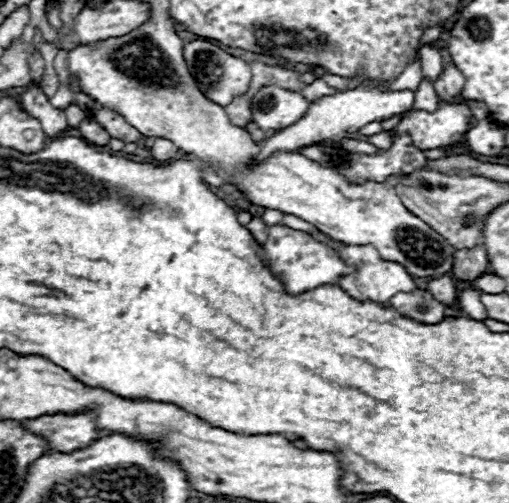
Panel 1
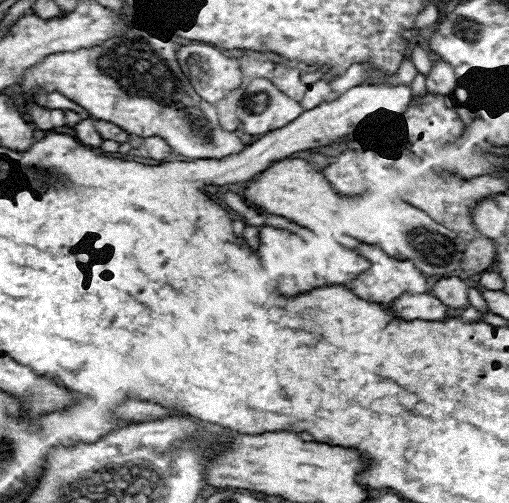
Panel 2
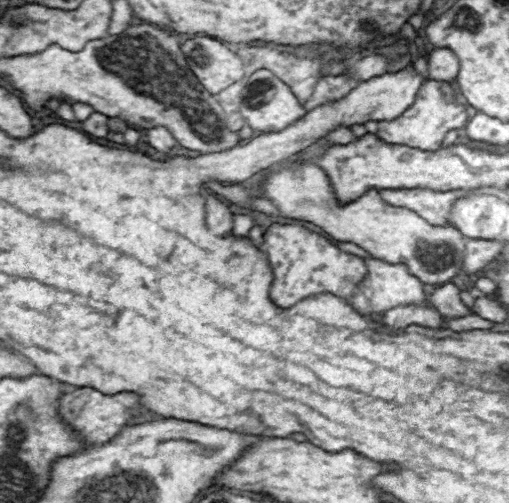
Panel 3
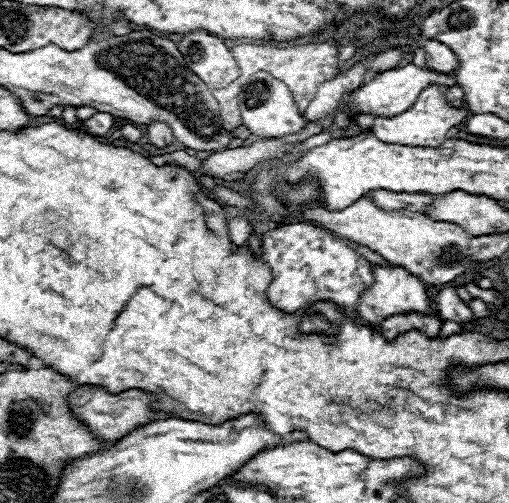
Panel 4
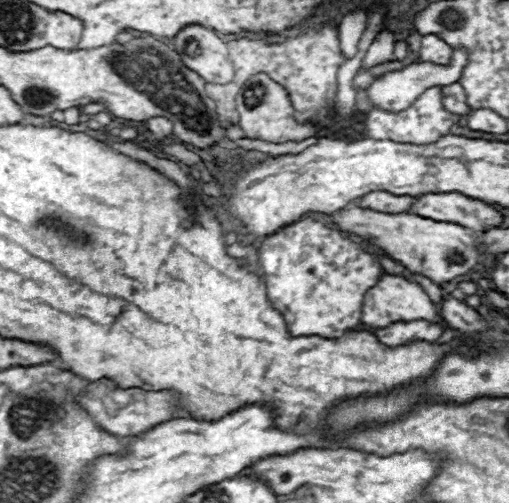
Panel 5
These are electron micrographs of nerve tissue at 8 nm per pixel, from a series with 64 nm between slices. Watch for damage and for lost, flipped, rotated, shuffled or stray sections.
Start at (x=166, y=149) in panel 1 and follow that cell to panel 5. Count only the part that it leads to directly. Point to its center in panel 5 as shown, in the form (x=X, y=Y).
(x=161, y=127)

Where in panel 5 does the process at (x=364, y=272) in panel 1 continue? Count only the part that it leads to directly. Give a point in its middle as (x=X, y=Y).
(x=393, y=300)

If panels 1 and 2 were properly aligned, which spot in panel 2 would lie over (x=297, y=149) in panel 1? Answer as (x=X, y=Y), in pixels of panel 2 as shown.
(x=291, y=154)

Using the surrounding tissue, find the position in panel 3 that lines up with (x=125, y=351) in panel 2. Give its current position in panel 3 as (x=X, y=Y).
(x=130, y=346)

